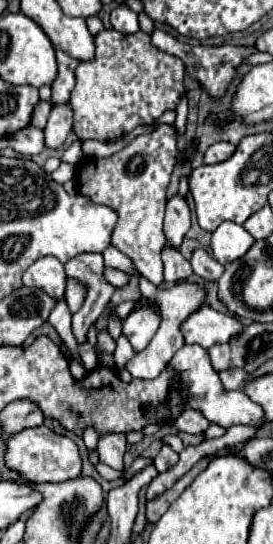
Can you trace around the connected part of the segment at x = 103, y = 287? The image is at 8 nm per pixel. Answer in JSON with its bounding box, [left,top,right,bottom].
[64,253,116,343]

